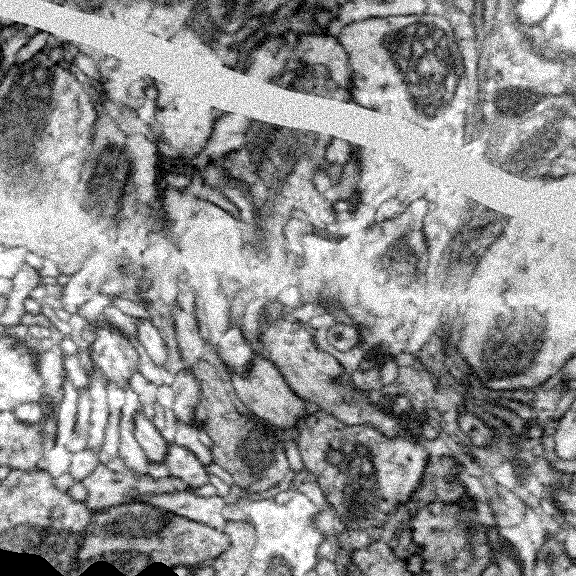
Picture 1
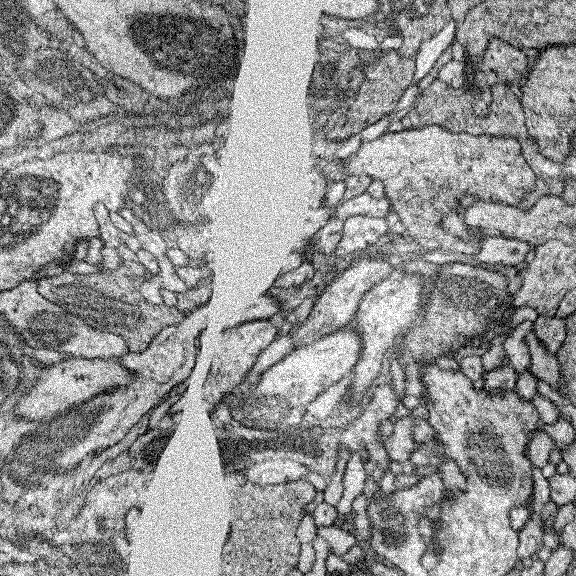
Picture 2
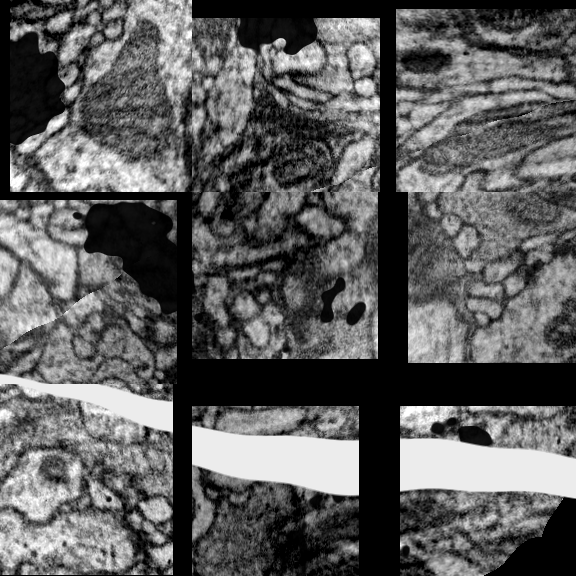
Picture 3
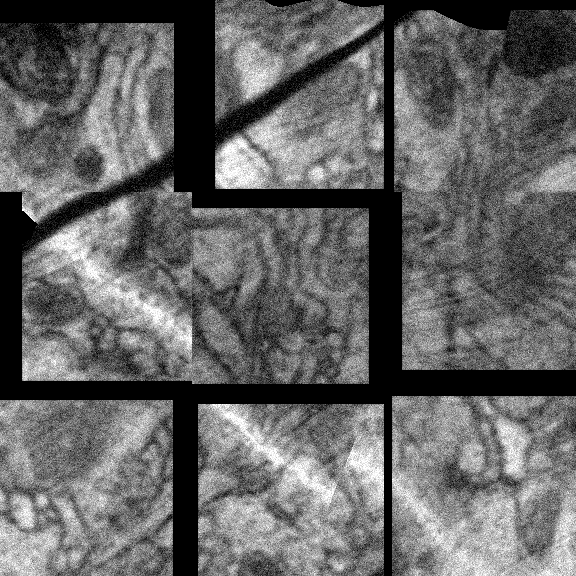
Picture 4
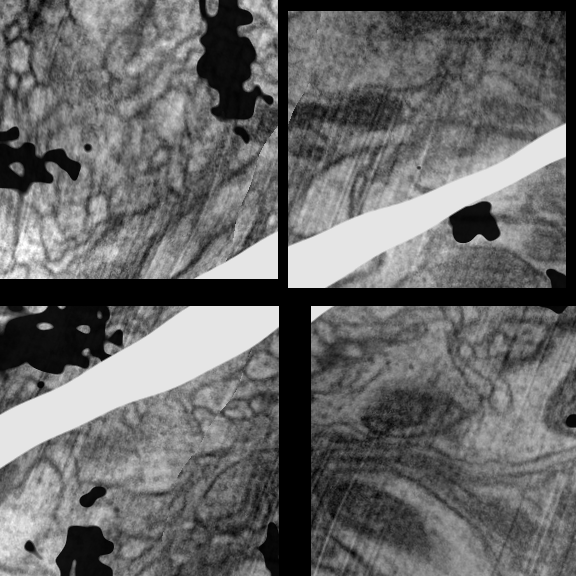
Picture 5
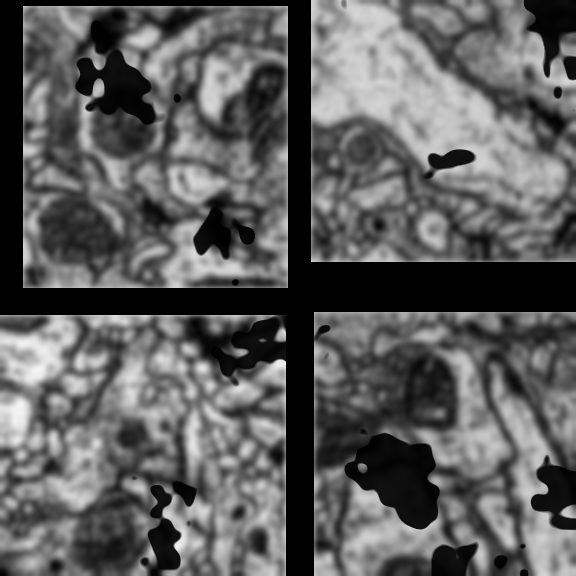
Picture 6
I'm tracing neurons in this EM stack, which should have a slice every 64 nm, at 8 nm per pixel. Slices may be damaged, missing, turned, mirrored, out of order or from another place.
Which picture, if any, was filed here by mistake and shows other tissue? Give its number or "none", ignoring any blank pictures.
6

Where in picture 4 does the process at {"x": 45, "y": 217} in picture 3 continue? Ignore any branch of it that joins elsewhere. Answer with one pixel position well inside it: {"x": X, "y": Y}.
{"x": 143, "y": 488}

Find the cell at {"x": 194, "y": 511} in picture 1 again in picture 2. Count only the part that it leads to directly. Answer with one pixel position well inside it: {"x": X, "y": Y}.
{"x": 551, "y": 330}

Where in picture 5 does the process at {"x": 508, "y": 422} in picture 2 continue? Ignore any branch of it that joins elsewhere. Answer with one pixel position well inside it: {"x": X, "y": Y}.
{"x": 107, "y": 1}

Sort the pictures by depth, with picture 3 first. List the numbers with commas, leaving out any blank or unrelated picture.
3, 4, 2, 5, 1

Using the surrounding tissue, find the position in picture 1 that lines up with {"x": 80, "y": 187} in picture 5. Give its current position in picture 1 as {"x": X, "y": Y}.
{"x": 163, "y": 443}

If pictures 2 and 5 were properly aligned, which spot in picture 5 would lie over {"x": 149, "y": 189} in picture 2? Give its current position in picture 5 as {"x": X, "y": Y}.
{"x": 442, "y": 417}

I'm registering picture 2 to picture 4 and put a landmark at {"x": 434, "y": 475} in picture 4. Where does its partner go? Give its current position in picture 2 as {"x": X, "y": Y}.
{"x": 476, "y": 100}

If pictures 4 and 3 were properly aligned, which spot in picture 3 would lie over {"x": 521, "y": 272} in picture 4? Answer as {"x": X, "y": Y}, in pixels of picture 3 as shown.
{"x": 279, "y": 544}

